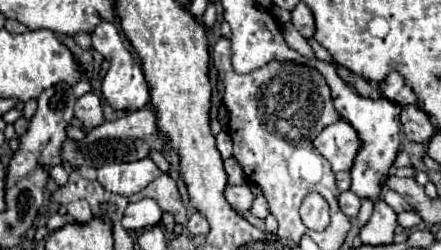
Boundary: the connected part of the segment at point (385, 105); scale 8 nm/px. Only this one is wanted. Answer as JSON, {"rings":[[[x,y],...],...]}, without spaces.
{"rings":[[[309,60],[311,66],[315,66],[329,82],[331,86],[331,92],[333,92],[333,102],[335,102],[335,108],[339,110],[341,118],[351,122],[355,126],[355,130],[359,130],[359,138],[363,138],[363,150],[357,154],[355,158],[355,166],[351,168],[351,176],[353,176],[353,184],[351,184],[351,190],[363,200],[363,198],[369,198],[369,200],[377,200],[387,178],[389,178],[389,170],[399,154],[399,124],[397,124],[397,118],[399,118],[399,112],[401,112],[401,106],[399,104],[393,104],[391,100],[387,98],[381,98],[381,100],[369,100],[369,98],[363,98],[359,94],[355,94],[351,88],[345,86],[345,82],[341,80],[341,76],[337,74],[335,66],[333,64],[327,64],[327,62],[321,62],[321,60]]]}

